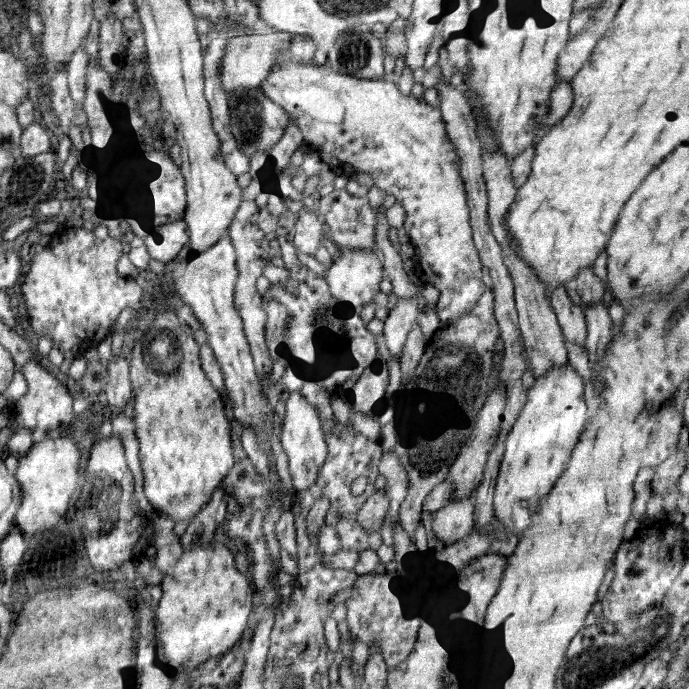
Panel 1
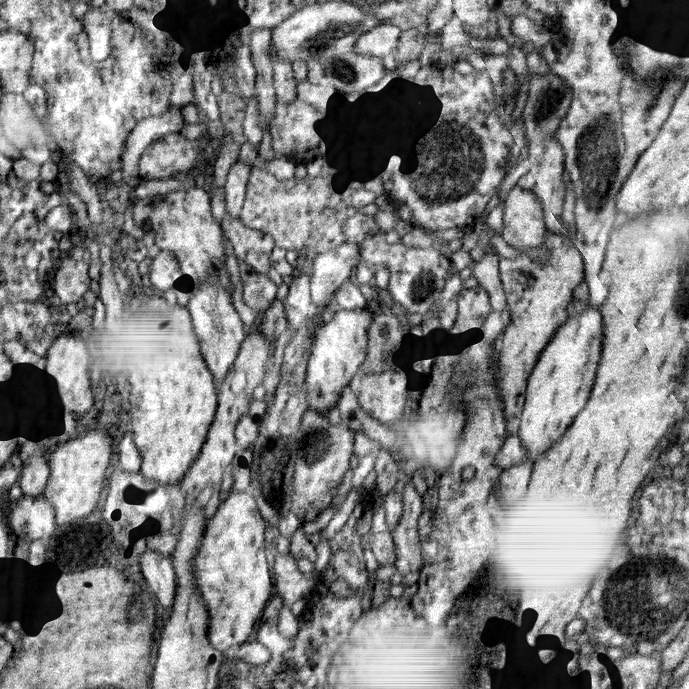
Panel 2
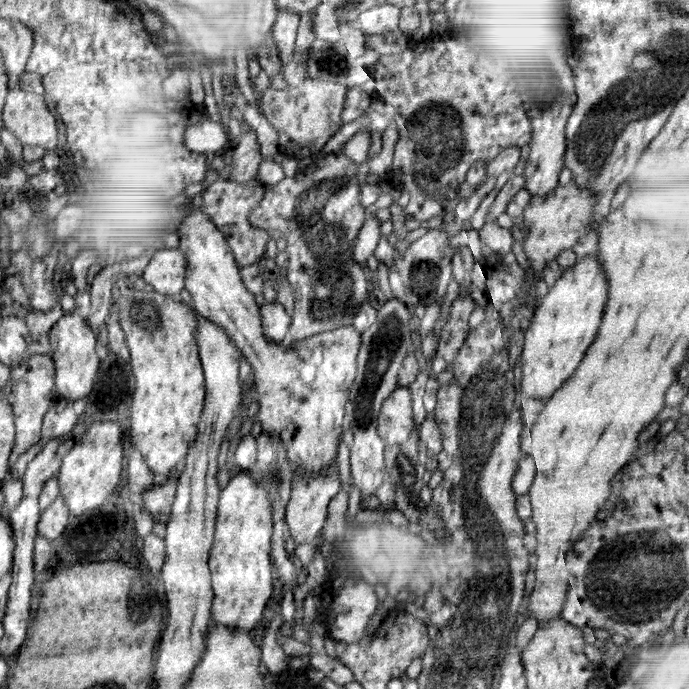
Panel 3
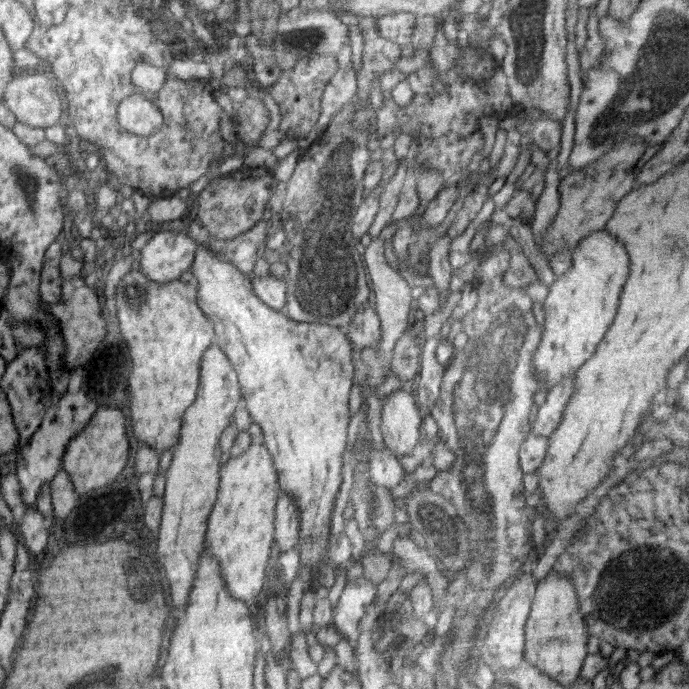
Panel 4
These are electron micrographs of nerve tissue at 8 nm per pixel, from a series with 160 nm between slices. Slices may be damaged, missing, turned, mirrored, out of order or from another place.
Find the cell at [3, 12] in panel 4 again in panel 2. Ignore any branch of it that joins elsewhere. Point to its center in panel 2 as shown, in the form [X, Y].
[13, 54]

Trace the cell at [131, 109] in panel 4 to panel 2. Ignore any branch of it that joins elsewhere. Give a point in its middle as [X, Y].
[149, 130]

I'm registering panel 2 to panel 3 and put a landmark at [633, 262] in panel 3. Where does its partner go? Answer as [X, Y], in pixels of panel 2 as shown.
[632, 264]

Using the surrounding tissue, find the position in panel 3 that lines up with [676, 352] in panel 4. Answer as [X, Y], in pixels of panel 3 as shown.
[671, 340]

